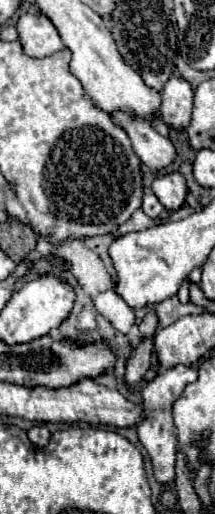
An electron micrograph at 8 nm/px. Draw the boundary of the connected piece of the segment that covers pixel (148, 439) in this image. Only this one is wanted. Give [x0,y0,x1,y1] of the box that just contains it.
[137,366,197,482]

